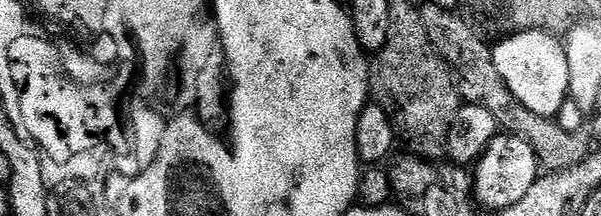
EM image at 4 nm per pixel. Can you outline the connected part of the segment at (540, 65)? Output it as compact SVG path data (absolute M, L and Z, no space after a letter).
M533 29L502 38L492 48L493 63L501 71L501 79L509 91L529 111L542 117L558 118L563 104L568 104L571 88L569 87L569 59L564 42L554 33Z

